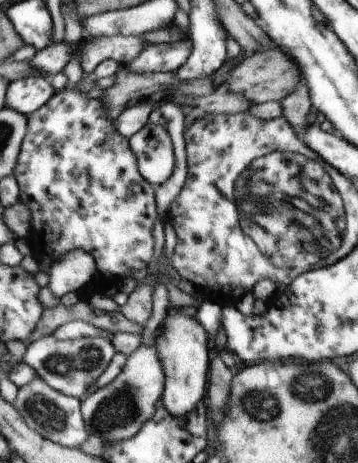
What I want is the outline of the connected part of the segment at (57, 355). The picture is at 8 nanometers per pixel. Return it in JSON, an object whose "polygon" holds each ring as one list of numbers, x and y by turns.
{"polygon":[[49,335,29,348,25,362,37,368,38,375,45,378,55,390,72,397,83,398,89,392,89,388,97,384,97,380,109,370,117,354,118,347,108,338,83,337,58,340,54,335]]}

